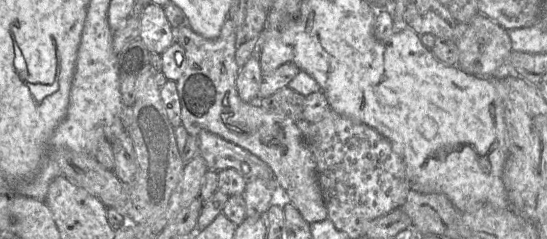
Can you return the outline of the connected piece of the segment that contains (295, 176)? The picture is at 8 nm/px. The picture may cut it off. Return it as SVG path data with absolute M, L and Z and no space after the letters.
M230 18L225 21L216 39L204 38L194 32L188 24L174 30L173 43L179 43L184 48L188 59L185 71L176 81L182 125L189 135L198 136L202 130L207 130L250 151L273 170L277 184L285 190L291 203L307 223L323 221L328 218L328 211L319 185L315 159L304 134L292 119L265 110L257 101L244 102L238 95L236 79L241 68L235 59L236 33L237 28Z

